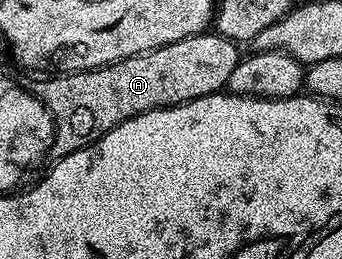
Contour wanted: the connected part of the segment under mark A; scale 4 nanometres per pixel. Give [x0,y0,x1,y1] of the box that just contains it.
[38,31,242,161]

